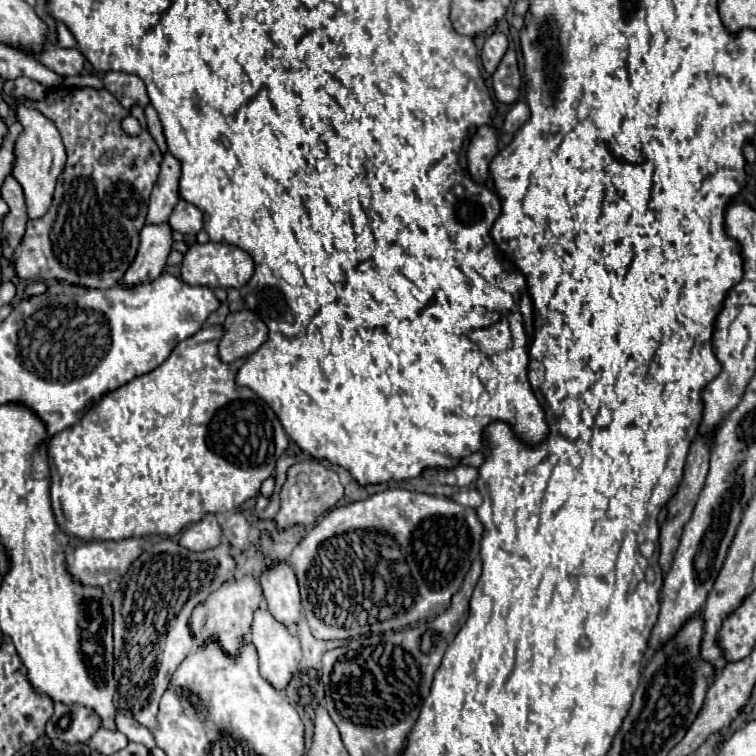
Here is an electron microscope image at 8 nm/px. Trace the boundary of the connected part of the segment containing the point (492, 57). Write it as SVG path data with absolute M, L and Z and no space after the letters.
M494 31L486 43L484 43L484 49L482 49L482 65L488 73L494 73L494 69L498 67L500 59L504 57L508 49L508 39L502 31Z

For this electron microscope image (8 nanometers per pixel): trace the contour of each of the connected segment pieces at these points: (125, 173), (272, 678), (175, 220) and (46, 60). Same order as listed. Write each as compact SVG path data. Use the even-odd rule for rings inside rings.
M58 87L58 89L50 89L44 101L36 101L36 103L26 99L18 99L18 101L30 107L36 107L56 123L66 147L68 161L66 161L64 173L58 179L50 211L42 219L28 221L26 235L18 247L16 261L14 261L16 275L22 279L60 279L72 285L96 287L96 289L110 289L118 285L136 257L140 229L146 223L148 197L158 177L160 161L162 161L162 153L158 145L146 129L144 109L142 107L124 109L120 101L116 101L116 97L112 97L112 93L108 93L106 89L96 91L90 87L86 89ZM128 115L136 117L142 127L140 135L136 137L128 135L120 125L122 119Z
M260 607L254 613L254 623L252 623L252 633L250 633L250 641L254 643L256 651L258 651L258 659L260 659L260 675L278 691L286 691L288 683L292 681L294 673L298 671L298 663L302 657L300 651L300 641L298 637L288 631L282 623L278 623L270 611L266 607Z
M180 199L178 205L174 207L168 223L170 223L170 227L172 227L174 231L180 231L180 233L184 233L184 235L188 235L188 233L196 235L196 233L202 229L204 219L202 219L202 211L200 211L196 205Z
M48 47L46 51L34 55L42 65L56 71L62 77L80 75L84 69L84 55L78 49L62 49L62 47Z

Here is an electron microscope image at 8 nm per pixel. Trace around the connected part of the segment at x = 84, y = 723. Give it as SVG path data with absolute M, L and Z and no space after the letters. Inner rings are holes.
M56 703L44 735L74 745L88 741L98 727L100 727L100 719L90 709L82 705Z

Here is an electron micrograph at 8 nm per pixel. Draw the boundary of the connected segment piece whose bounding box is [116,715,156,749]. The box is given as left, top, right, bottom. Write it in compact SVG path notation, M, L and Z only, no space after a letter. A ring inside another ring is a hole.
M116 715L116 727L134 743L142 743L146 749L154 749L156 743L154 743L154 737L152 733L142 727L136 719L130 719L130 717L124 717L124 715Z

